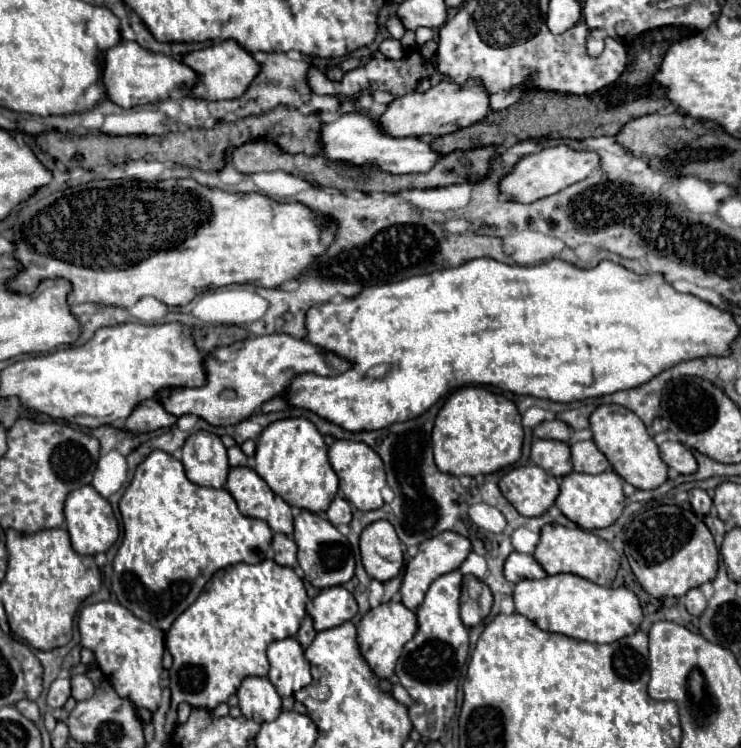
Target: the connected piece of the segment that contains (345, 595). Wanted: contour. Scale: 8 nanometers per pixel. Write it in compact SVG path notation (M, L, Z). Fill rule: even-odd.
M343 586L325 588L313 600L311 616L317 632L349 622L355 614L357 614L357 602L353 594Z

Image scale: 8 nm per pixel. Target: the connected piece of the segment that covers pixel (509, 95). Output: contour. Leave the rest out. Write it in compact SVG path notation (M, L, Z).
M515 88L515 90L509 90L509 92L491 94L491 96L489 96L489 110L491 110L491 112L505 110L507 106L515 104L523 94L525 94L525 90L521 90L521 88Z

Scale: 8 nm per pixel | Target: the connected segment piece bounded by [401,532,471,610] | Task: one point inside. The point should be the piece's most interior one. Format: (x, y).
(444, 553)

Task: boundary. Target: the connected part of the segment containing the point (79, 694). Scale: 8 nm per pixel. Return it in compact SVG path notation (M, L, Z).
M85 674L71 676L71 696L75 700L87 700L93 696L93 692L95 692L95 686L89 676L85 676Z

